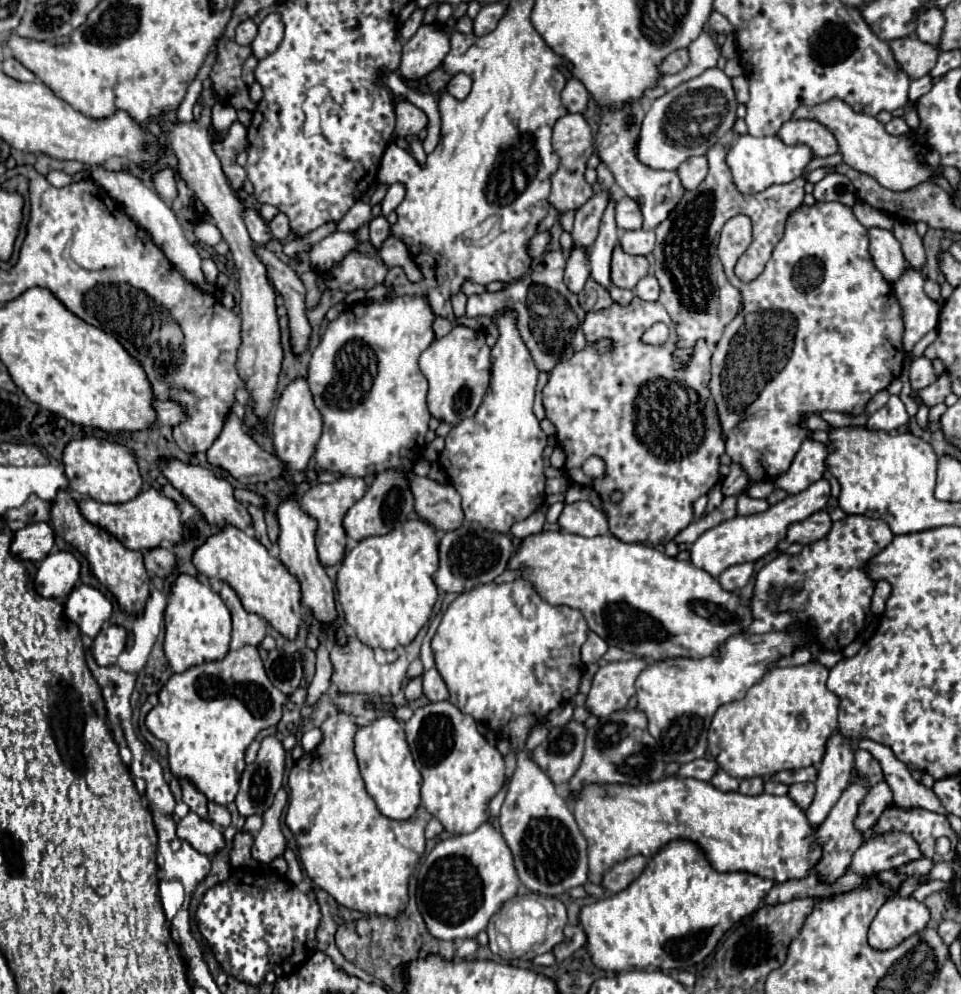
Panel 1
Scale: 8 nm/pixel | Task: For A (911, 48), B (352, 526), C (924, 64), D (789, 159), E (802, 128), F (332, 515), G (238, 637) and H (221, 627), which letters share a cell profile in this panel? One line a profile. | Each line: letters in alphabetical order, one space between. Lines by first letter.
A C
B
D
E
F
G
H

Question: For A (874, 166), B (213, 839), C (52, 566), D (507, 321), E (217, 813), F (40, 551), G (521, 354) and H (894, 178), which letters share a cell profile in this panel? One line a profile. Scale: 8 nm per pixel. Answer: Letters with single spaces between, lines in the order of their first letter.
A H
B
C
D G
E
F

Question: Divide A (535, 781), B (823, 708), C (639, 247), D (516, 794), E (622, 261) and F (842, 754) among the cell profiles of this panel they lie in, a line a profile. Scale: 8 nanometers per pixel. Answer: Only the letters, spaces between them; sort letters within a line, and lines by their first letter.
A D
B
C
E
F

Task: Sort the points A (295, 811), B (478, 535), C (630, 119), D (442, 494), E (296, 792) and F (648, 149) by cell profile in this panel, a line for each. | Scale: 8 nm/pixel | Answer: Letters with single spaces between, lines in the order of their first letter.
A E
B
C
D
F

